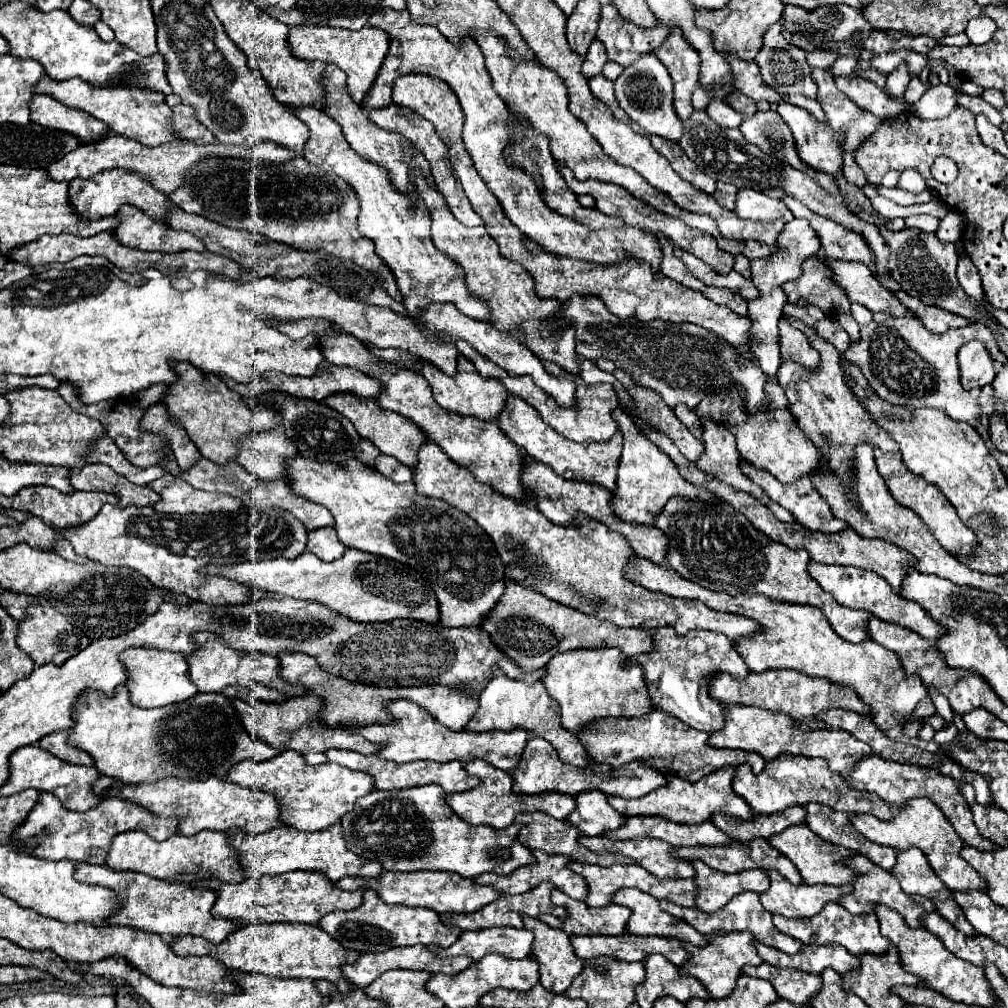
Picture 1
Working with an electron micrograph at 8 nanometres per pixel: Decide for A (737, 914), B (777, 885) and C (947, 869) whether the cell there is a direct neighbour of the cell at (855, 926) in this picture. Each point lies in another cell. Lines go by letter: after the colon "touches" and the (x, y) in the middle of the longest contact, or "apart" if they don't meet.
A: touches (783, 932)
B: touches (807, 916)
C: apart

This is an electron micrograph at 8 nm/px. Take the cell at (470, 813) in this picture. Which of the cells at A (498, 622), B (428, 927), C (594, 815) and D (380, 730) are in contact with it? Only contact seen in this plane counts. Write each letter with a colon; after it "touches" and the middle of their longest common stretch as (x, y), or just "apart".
A: apart
B: apart
C: touches (574, 807)
D: touches (487, 762)

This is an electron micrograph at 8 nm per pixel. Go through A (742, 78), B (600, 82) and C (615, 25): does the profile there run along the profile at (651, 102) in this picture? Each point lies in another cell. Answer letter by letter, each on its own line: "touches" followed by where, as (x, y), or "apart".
A: apart
B: touches (615, 96)
C: touches (638, 59)

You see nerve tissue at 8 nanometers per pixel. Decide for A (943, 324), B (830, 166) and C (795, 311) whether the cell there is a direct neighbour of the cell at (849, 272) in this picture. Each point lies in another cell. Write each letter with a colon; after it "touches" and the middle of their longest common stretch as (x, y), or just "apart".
A: touches (904, 305)
B: apart
C: apart

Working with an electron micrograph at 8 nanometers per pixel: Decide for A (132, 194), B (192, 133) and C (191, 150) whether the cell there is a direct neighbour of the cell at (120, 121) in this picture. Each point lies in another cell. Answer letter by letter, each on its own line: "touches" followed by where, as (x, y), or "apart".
A: apart
B: touches (172, 125)
C: touches (141, 142)

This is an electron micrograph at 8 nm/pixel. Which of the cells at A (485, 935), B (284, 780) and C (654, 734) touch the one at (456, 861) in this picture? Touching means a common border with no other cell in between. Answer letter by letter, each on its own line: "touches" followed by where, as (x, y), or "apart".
A: apart
B: touches (355, 804)
C: apart

